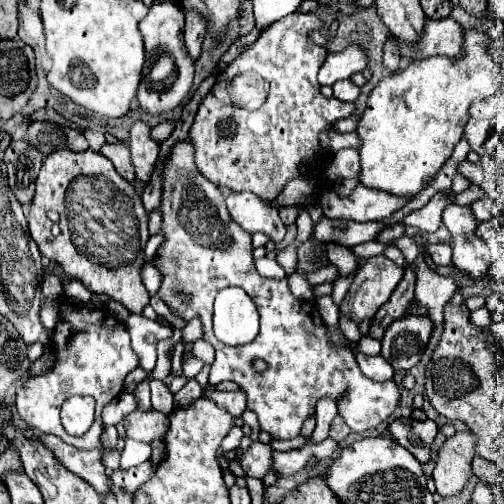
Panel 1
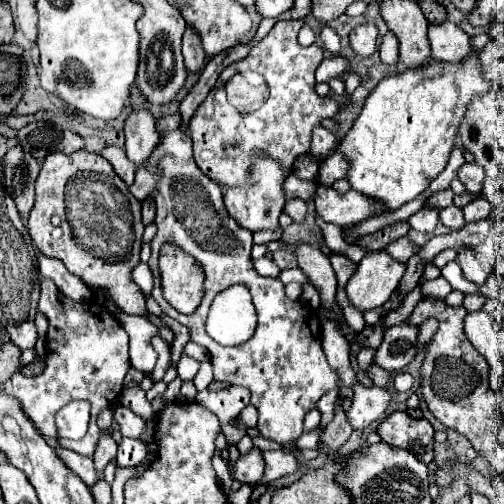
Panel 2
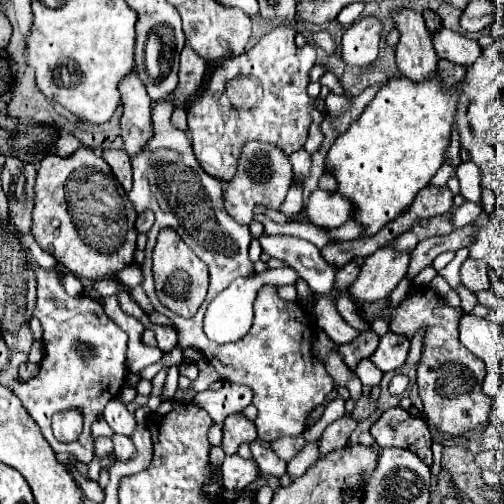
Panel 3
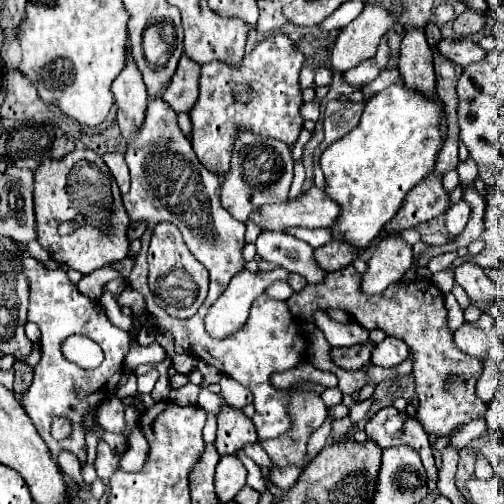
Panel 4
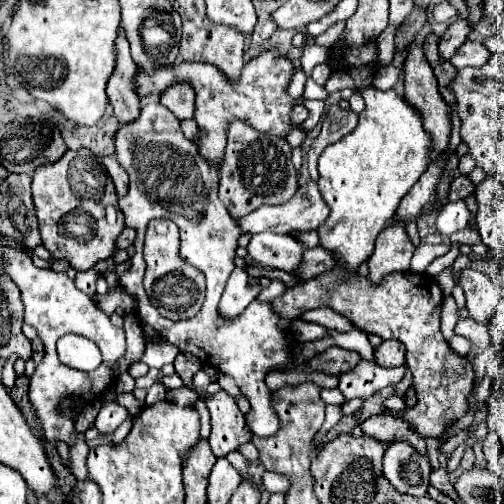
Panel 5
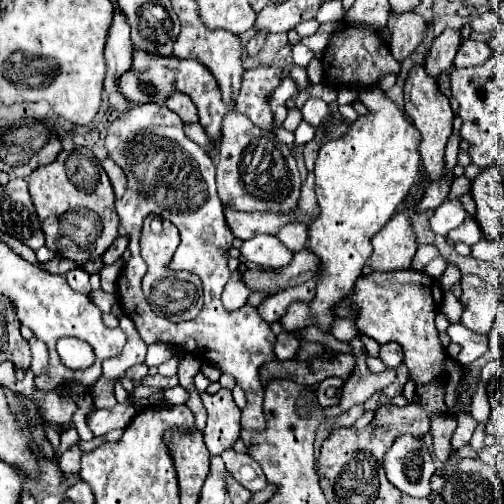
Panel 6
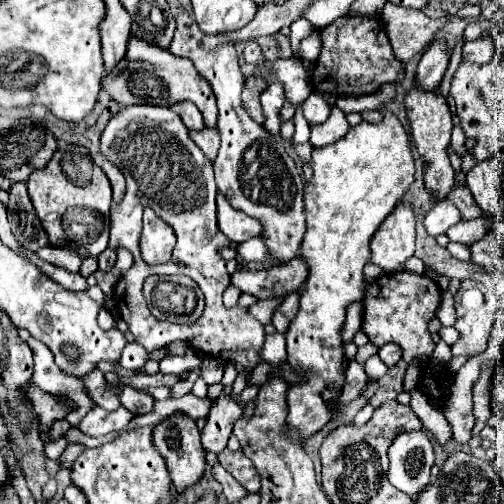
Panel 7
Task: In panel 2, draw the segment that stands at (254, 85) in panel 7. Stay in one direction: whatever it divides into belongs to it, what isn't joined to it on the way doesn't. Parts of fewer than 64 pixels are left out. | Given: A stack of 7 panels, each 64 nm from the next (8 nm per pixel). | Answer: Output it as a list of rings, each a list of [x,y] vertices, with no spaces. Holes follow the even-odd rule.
[[[278,20],[276,26],[250,48],[246,58],[226,66],[220,72],[214,88],[190,118],[188,134],[194,142],[194,160],[208,178],[226,186],[246,184],[250,152],[254,148],[268,152],[272,158],[280,160],[286,170],[292,170],[294,158],[306,154],[310,148],[312,128],[318,126],[322,118],[332,118],[340,110],[338,102],[322,98],[314,92],[314,70],[322,62],[324,50],[320,46],[300,46],[296,42],[300,28],[302,20]],[[246,70],[254,70],[264,76],[270,88],[270,98],[254,112],[238,112],[232,104],[228,104],[224,92],[226,82],[234,74]]]

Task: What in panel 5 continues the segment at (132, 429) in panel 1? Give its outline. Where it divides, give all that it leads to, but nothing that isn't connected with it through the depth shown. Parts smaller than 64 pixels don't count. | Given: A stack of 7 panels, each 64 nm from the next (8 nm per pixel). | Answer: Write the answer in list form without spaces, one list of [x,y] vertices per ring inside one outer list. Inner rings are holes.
[[[108,402],[108,404],[102,404],[98,416],[96,416],[96,422],[94,422],[94,428],[100,432],[100,434],[110,434],[114,432],[122,422],[126,422],[128,418],[132,418],[132,414],[120,406],[118,402]]]

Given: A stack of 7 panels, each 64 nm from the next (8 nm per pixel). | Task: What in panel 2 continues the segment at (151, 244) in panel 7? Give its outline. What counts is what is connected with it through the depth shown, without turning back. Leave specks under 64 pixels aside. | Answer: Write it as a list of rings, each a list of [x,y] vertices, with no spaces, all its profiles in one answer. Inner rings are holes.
[[[164,244],[160,248],[160,262],[158,262],[160,278],[162,278],[162,296],[180,312],[180,314],[192,314],[204,298],[204,270],[200,264],[196,264],[194,256],[188,256],[182,248],[176,248],[174,244]]]

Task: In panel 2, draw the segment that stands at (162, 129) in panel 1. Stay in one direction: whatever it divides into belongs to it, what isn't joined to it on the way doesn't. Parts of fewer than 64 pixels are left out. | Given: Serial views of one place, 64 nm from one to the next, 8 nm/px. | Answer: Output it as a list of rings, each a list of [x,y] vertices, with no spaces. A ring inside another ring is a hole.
[[[176,112],[176,114],[168,114],[166,118],[162,118],[162,120],[158,120],[158,130],[176,130],[176,128],[180,128],[180,124],[182,124],[182,116],[180,116],[180,112]]]

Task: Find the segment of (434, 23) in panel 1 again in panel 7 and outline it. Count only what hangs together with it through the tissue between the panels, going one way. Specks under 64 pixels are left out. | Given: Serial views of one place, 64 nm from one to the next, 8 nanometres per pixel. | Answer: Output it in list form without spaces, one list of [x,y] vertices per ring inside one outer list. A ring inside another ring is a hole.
[[[478,38],[474,42],[466,42],[464,48],[462,48],[462,60],[468,60],[468,62],[474,62],[474,64],[484,64],[488,62],[490,58],[493,58],[495,54],[495,47],[488,38]]]

